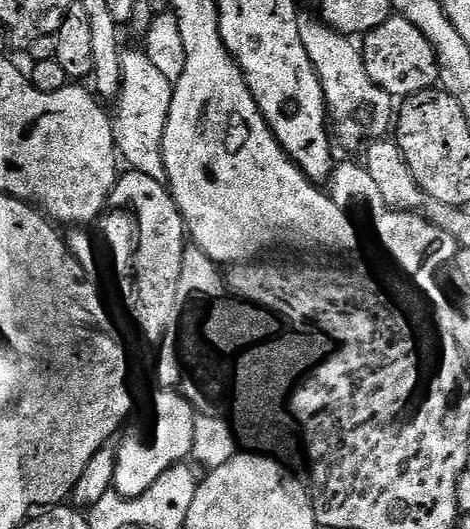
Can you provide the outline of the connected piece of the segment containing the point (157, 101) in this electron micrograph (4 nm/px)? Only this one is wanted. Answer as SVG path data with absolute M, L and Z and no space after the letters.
M140 49L124 51L121 56L121 86L111 114L114 149L134 173L147 174L160 161L161 142L166 128L173 85Z

